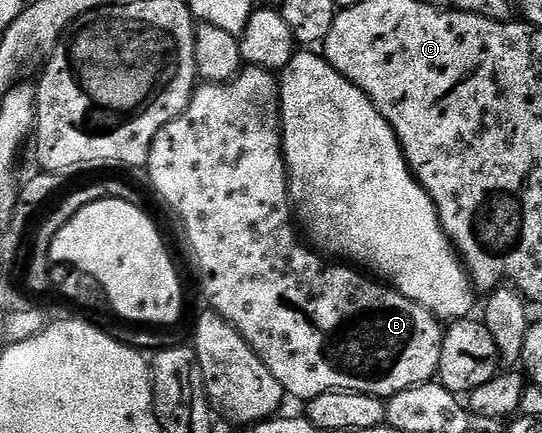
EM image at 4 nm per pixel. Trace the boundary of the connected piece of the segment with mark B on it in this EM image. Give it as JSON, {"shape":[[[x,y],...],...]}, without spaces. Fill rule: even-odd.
{"shape":[[[247,66],[228,83],[203,82],[195,90],[183,115],[173,119],[152,141],[149,171],[150,183],[158,190],[159,197],[182,218],[182,223],[186,226],[186,239],[198,258],[198,271],[202,274],[202,295],[210,302],[207,303],[209,310],[227,319],[242,334],[250,348],[258,354],[260,361],[268,365],[272,377],[280,381],[291,400],[309,401],[320,397],[320,393],[329,391],[359,391],[385,401],[404,389],[431,382],[437,376],[444,334],[440,320],[428,309],[416,305],[416,301],[408,301],[408,297],[404,297],[393,287],[353,266],[338,265],[342,267],[336,268],[334,275],[326,271],[325,265],[321,263],[323,260],[300,238],[290,198],[290,174],[286,171],[286,157],[282,154],[282,101],[280,83],[275,72],[265,71],[262,67]]]}

